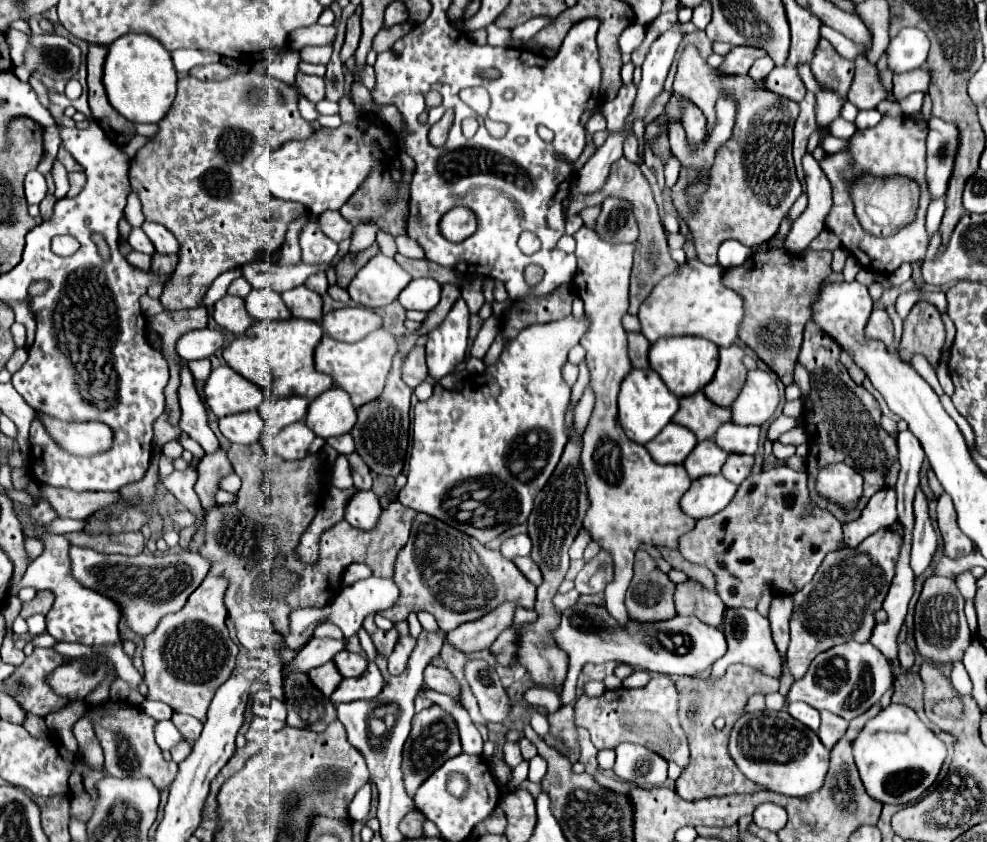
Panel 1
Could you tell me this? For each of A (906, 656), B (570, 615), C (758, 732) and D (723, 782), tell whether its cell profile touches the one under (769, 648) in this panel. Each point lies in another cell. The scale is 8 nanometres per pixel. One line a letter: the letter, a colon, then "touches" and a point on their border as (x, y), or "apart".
A: apart
B: touches (725, 640)
C: apart
D: touches (756, 669)

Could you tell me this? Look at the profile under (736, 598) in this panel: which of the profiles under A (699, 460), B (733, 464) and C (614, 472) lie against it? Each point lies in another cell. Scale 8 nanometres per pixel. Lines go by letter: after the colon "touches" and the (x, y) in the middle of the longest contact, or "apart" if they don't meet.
A: apart
B: touches (745, 478)
C: touches (684, 534)

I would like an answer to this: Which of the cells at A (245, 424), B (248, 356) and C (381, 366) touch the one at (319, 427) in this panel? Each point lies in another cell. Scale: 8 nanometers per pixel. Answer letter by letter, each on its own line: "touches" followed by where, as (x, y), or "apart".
A: apart
B: touches (320, 394)
C: touches (347, 394)

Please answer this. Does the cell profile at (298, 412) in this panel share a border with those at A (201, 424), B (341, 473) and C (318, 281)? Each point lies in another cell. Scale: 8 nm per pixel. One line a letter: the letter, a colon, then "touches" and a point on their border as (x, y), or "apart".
A: apart
B: apart
C: apart

